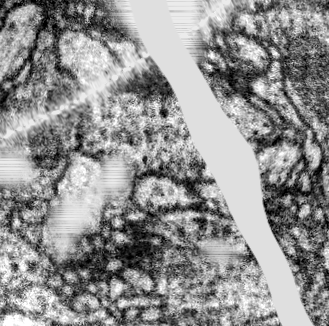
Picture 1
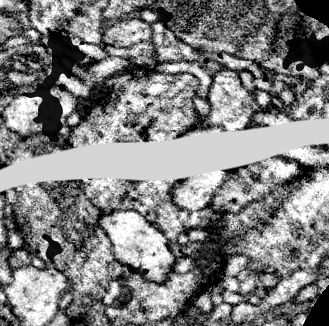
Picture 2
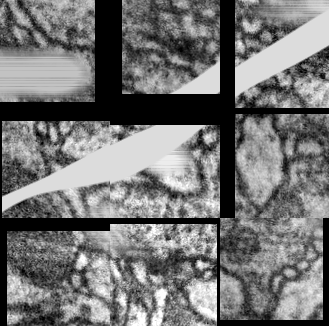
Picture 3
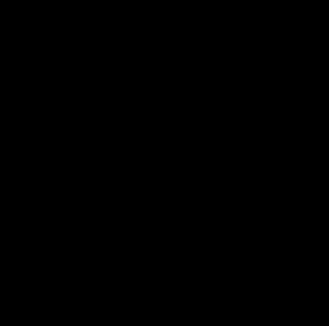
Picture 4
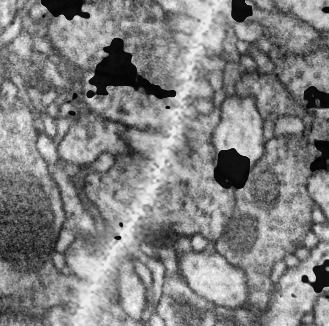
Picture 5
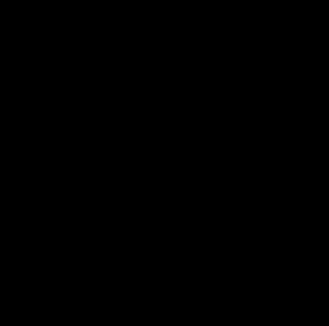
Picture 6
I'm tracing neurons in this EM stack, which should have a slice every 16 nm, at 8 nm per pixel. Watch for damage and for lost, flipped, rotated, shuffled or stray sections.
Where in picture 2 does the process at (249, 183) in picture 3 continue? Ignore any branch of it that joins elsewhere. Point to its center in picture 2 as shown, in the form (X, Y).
(137, 245)

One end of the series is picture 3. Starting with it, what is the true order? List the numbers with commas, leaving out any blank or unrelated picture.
3, 5, 1, 2

